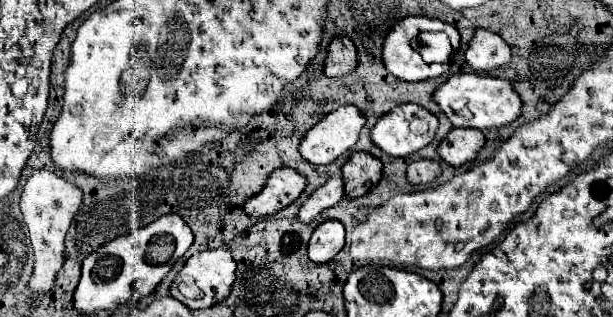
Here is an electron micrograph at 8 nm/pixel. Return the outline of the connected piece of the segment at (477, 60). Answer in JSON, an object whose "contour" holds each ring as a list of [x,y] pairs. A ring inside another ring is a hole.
{"contour":[[[479,28],[465,50],[465,60],[479,72],[491,72],[511,62],[511,46],[499,34]]]}

